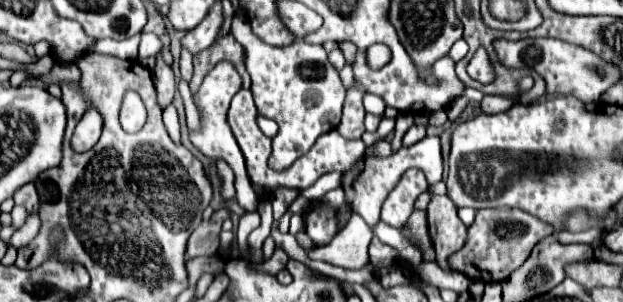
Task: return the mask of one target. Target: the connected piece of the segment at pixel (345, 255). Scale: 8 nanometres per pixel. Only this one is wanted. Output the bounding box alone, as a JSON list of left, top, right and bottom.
[306,212,372,270]

